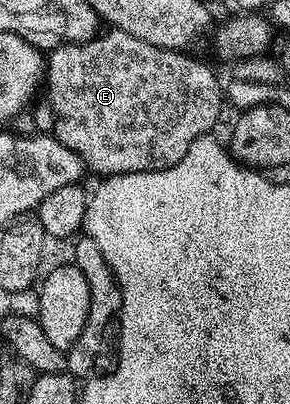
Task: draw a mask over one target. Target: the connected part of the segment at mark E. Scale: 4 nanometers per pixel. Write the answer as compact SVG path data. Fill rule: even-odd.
M106 29L98 33L96 37L90 38L88 42L68 42L66 46L58 46L47 58L47 69L43 75L44 85L49 85L49 95L47 101L53 106L54 128L52 137L57 138L64 146L71 148L80 156L82 163L95 170L99 176L111 174L130 174L131 172L151 172L152 170L166 170L183 156L187 156L187 148L197 138L204 138L210 133L209 130L217 122L217 117L221 114L221 100L223 104L223 86L217 83L217 78L213 75L213 70L209 66L204 66L201 62L196 62L193 58L188 58L188 53L179 50L168 50L159 48L155 44L147 44L147 40L139 40L139 36L131 36L122 30Z

